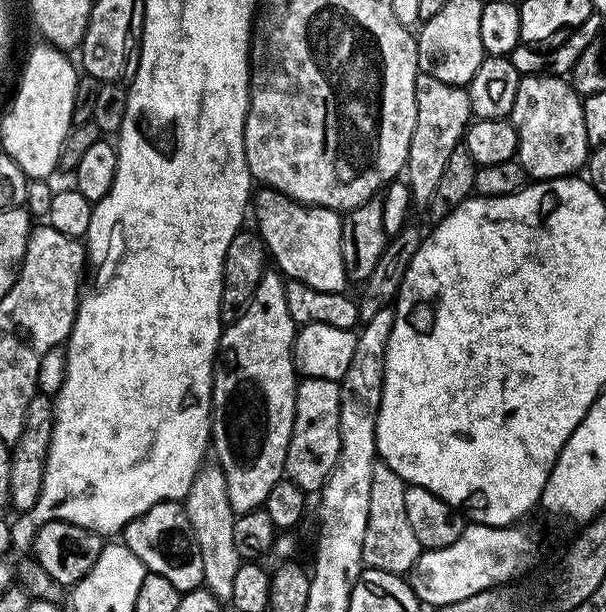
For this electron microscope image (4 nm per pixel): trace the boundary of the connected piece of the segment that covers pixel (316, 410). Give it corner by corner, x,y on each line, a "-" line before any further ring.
302,377
297,384
293,431
285,457
285,474
306,492
320,491
337,467
341,451
341,384
331,380

